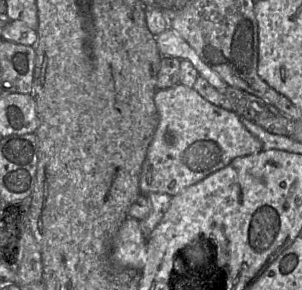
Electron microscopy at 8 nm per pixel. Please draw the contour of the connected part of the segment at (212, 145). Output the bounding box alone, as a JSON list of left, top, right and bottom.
[139,83,263,197]

